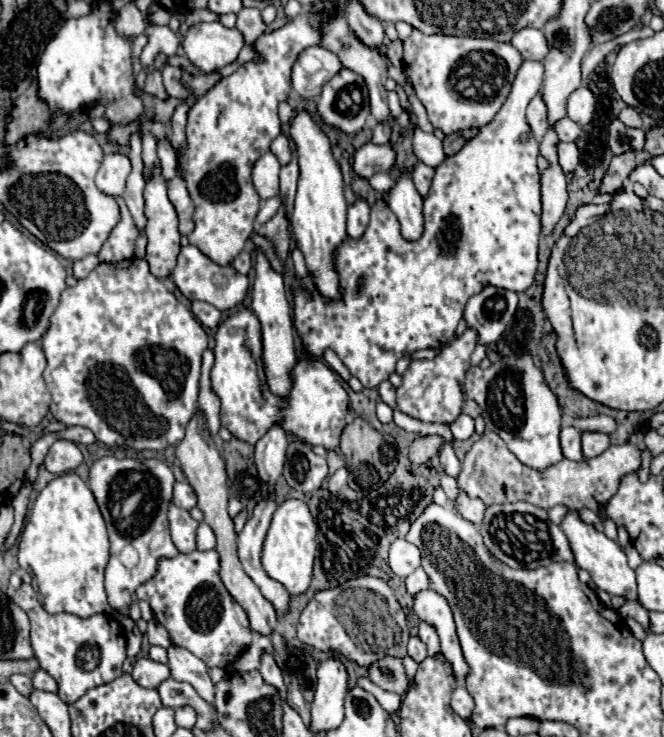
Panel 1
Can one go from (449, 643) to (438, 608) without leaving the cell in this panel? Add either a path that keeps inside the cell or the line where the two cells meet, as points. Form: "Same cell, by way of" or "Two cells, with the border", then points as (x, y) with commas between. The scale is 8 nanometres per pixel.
Same cell, by way of (445, 616)

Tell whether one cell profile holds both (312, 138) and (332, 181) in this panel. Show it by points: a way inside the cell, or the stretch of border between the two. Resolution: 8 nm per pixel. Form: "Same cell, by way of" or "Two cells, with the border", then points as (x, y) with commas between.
Same cell, by way of (323, 158)

